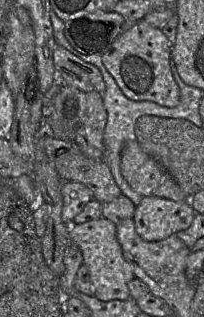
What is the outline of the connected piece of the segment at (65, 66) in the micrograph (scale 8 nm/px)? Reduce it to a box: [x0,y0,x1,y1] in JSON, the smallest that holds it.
[53,45,106,95]

